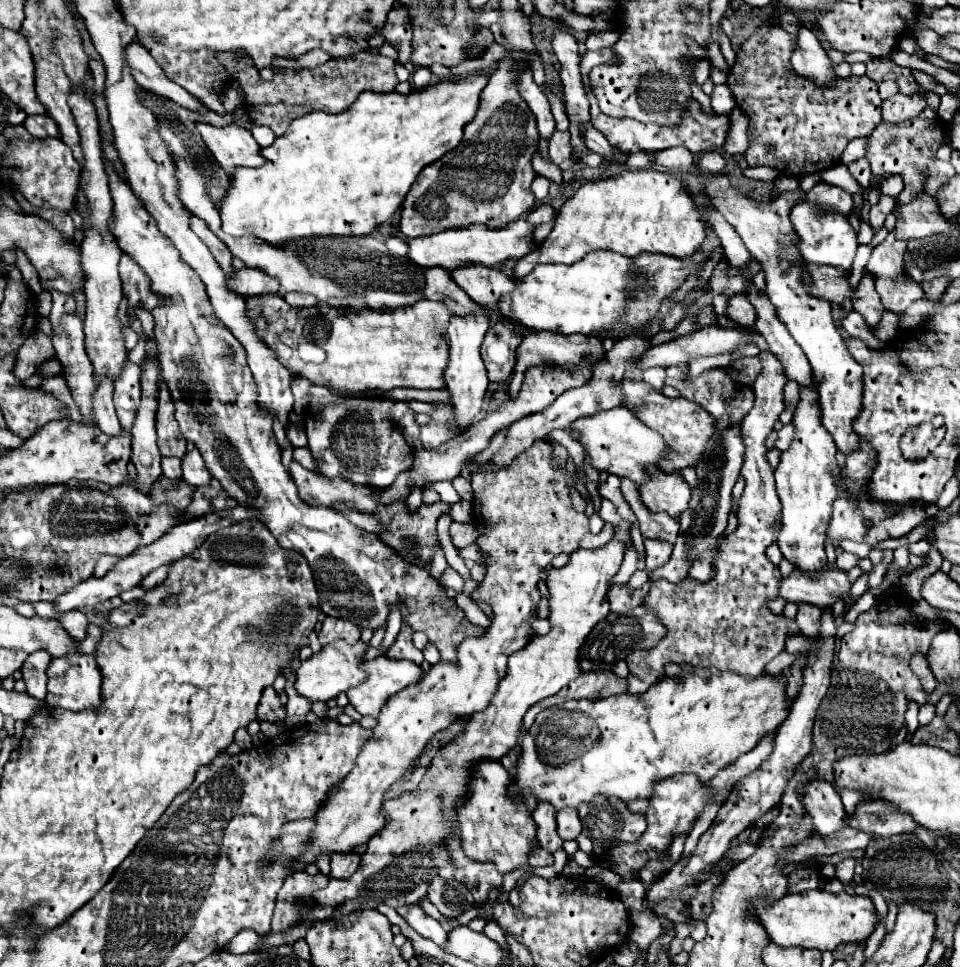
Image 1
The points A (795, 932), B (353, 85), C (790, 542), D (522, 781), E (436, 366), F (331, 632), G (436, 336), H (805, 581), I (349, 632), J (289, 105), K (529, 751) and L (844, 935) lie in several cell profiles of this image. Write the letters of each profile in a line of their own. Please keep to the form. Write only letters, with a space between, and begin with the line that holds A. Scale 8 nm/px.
A L
B J
C
D K
E G
F I
H

